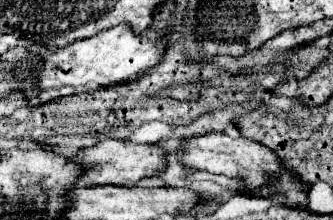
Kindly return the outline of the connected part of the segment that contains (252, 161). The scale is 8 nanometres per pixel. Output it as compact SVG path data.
M206 132L180 142L182 150L176 154L178 162L192 170L206 170L212 174L224 174L228 178L242 178L248 188L258 188L268 182L270 176L280 176L280 192L288 194L290 204L308 204L304 188L298 178L292 178L288 170L282 168L280 160L272 150L250 138L230 138L224 132Z

